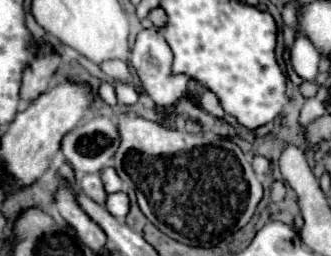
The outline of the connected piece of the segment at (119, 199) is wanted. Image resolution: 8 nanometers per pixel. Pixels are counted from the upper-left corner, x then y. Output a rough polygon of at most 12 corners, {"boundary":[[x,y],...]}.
{"boundary":[[113,193],[105,201],[105,209],[121,221],[129,211],[125,193]]}

